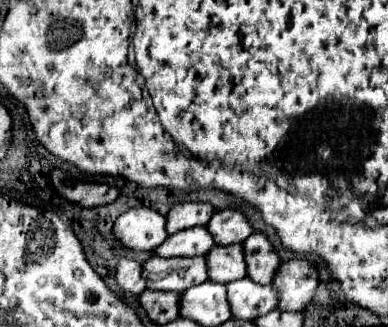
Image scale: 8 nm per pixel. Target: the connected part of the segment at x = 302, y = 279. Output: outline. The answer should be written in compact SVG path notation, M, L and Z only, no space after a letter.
M291 259L281 263L273 279L273 287L281 293L281 311L303 311L319 285L317 267L307 259Z

